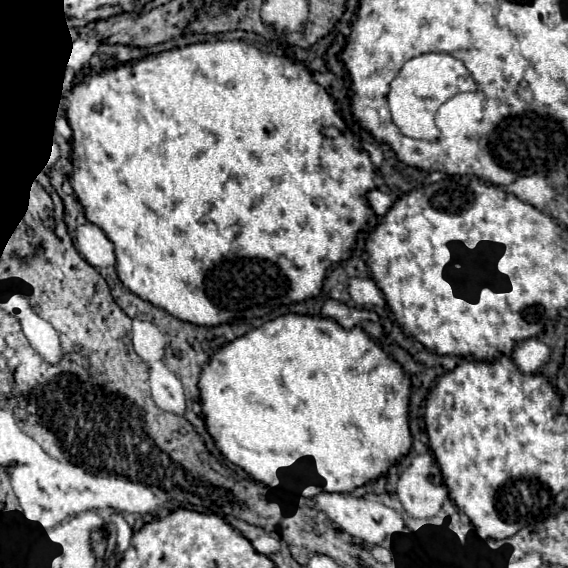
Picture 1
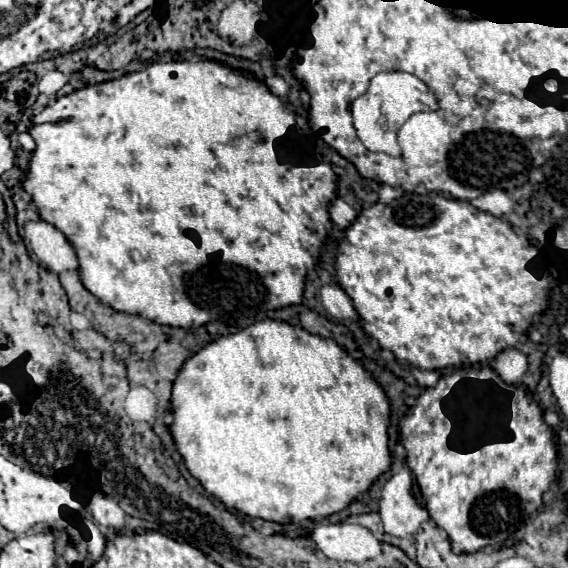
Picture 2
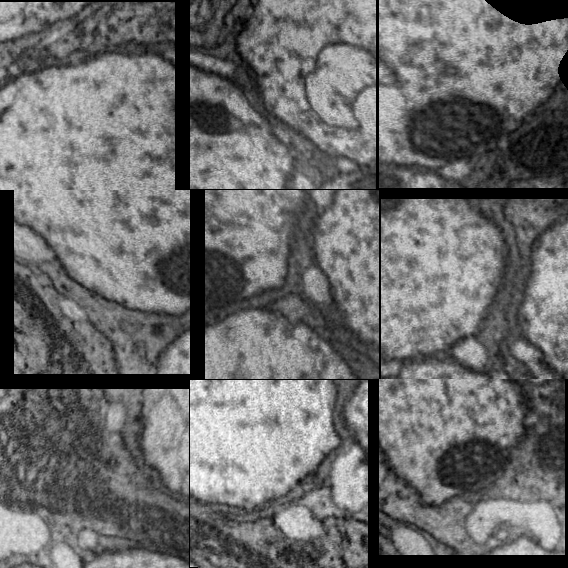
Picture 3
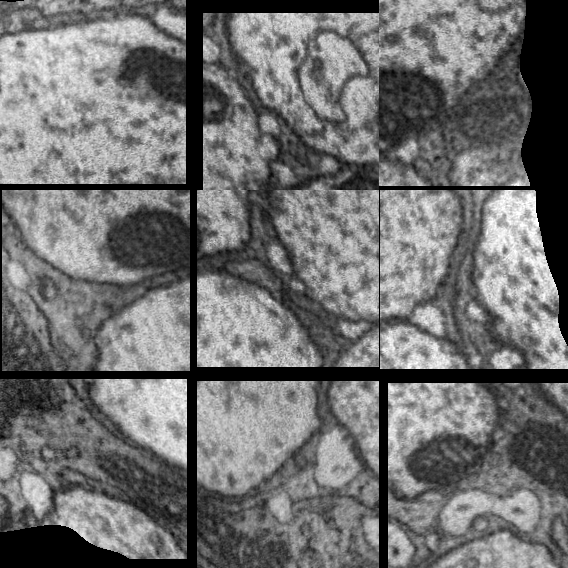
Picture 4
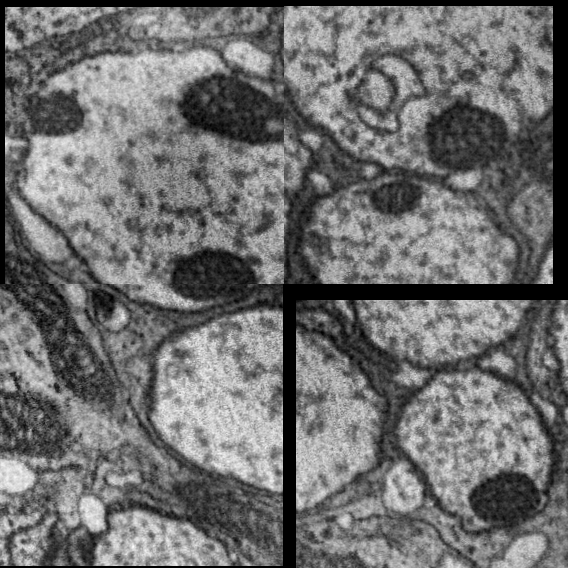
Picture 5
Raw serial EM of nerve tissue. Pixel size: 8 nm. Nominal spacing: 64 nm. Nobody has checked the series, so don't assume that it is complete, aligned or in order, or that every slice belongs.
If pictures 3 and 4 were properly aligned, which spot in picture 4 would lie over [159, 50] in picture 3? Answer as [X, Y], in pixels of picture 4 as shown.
[150, 17]

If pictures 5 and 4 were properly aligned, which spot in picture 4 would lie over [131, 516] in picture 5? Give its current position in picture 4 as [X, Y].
[71, 492]

